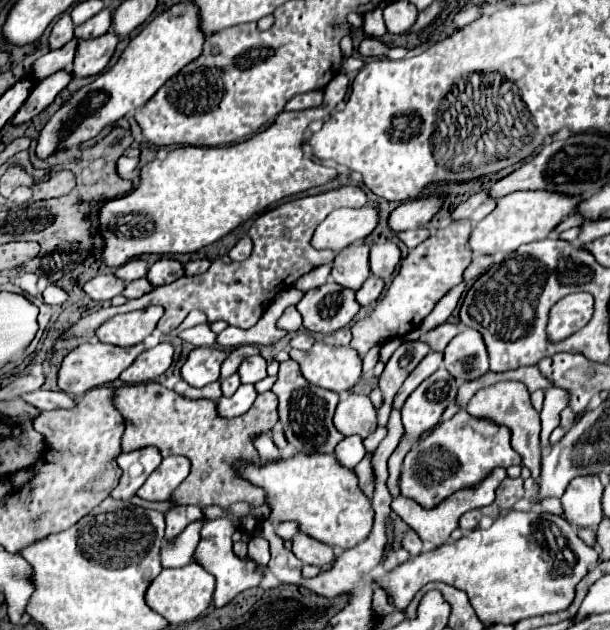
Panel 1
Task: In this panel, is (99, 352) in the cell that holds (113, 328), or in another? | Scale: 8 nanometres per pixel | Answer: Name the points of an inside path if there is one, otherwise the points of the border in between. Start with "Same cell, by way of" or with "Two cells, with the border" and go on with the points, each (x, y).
Two cells, with the border (94, 339), (100, 340), (104, 343), (117, 345), (120, 347), (131, 347), (132, 345), (138, 345), (138, 343), (142, 342)

